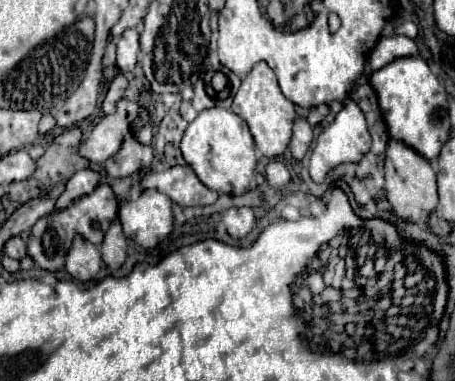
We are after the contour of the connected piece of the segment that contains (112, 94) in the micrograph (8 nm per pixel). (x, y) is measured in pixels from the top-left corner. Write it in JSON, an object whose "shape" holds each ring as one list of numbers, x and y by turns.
{"shape":[[118,75,118,77,116,77,112,83,110,83,110,89,108,89,106,99,104,99,104,103,102,103,104,113,114,111,116,103,118,103,118,101,124,97,126,89,128,89,128,81,126,81,126,77,124,77,124,75]]}

